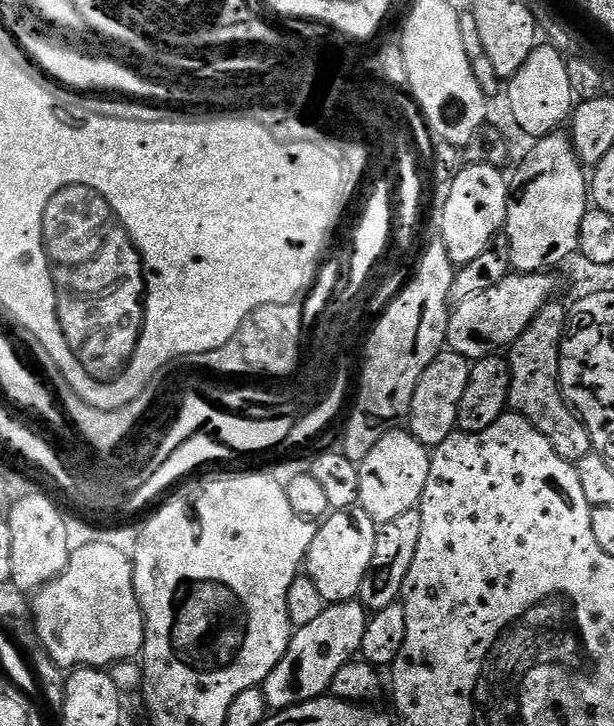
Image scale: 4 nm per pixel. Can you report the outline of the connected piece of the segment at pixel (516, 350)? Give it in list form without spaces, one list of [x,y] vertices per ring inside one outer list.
[[[559,302],[546,305],[510,346],[506,359],[512,371],[509,409],[526,417],[562,458],[575,462],[586,458],[594,449],[584,421],[570,407],[560,388],[560,344],[566,335],[569,315],[569,309]]]

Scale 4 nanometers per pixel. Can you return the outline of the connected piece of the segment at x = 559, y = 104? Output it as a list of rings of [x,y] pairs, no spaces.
[[[541,43],[522,62],[522,70],[514,74],[512,79],[507,81],[506,96],[508,92],[508,112],[512,120],[531,138],[551,136],[557,130],[569,123],[574,111],[574,97],[570,90],[570,78],[566,66],[568,60],[565,53],[555,45]]]

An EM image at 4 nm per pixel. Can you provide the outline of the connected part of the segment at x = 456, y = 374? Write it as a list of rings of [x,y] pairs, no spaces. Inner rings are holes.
[[[445,350],[426,366],[422,378],[414,386],[414,398],[406,417],[407,431],[425,446],[435,446],[446,442],[450,434],[458,428],[458,406],[462,406],[462,394],[466,394],[466,382],[470,382],[472,364],[457,352]]]

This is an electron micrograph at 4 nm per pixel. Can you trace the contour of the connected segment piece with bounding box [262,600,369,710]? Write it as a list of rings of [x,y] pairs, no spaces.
[[[345,600],[343,604],[328,604],[324,613],[315,622],[310,622],[310,626],[295,629],[286,654],[262,685],[269,709],[293,708],[296,704],[305,704],[307,700],[325,695],[338,670],[352,662],[359,653],[368,617],[363,604]]]

